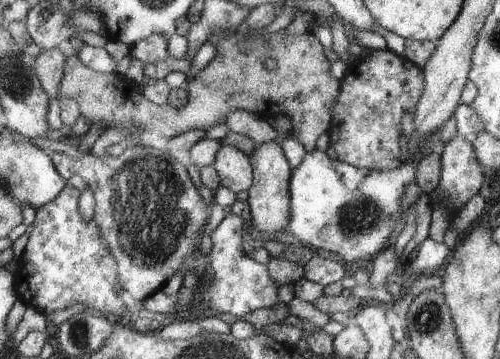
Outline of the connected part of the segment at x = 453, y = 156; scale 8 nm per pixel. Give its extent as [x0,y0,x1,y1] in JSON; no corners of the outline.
[436,137,484,213]

